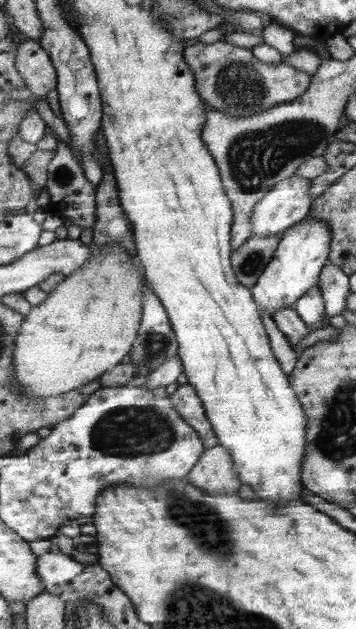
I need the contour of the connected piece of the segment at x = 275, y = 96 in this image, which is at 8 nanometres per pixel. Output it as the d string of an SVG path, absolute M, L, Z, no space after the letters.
M222 39L213 44L201 44L200 42L188 44L186 47L186 62L190 65L194 77L198 81L198 95L201 100L218 112L228 113L232 116L250 116L257 112L267 111L273 106L292 102L306 92L311 78L305 72L300 72L281 62L278 64L262 64L254 58L250 50L238 48L238 46L233 46Z

